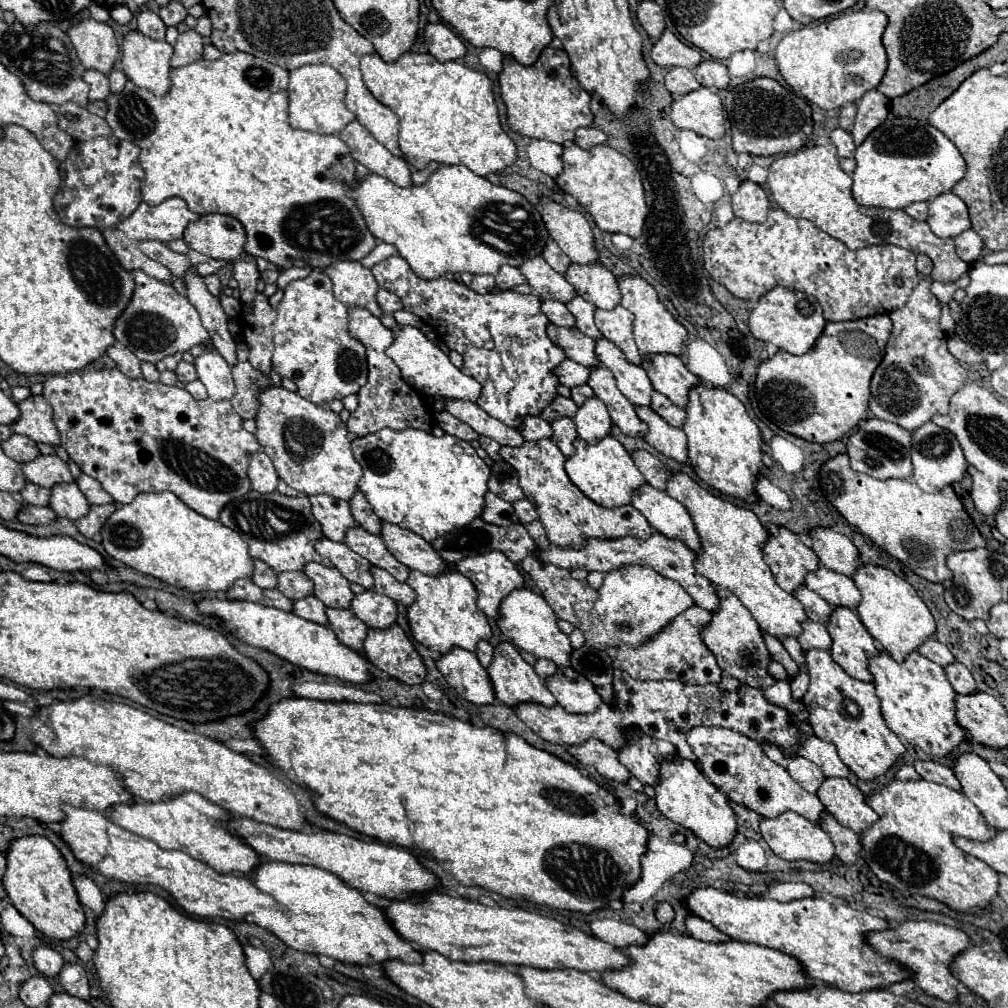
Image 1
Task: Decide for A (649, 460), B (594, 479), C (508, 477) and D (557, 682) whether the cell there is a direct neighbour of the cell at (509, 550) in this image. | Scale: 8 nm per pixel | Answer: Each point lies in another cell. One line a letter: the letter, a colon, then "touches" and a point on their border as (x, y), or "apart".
A: apart
B: apart
C: apart
D: apart

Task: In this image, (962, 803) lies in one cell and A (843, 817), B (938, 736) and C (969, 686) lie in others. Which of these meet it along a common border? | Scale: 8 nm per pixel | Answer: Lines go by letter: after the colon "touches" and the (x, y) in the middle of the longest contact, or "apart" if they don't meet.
A: touches (874, 811)
B: apart
C: apart

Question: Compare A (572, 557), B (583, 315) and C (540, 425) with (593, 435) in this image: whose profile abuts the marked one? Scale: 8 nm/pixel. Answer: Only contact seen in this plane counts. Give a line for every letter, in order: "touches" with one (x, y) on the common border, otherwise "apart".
A: apart
B: apart
C: apart

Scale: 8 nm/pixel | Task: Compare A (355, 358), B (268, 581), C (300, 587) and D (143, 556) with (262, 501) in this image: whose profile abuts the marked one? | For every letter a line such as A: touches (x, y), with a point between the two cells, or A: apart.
A: apart
B: touches (267, 564)
C: touches (290, 570)
D: touches (238, 535)

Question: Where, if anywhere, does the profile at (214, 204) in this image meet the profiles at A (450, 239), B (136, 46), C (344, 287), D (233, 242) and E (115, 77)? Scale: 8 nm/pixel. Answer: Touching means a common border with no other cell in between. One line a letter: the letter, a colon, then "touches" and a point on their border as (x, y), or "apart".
A: touches (356, 204)
B: touches (152, 91)
C: touches (339, 261)
D: touches (232, 217)
E: touches (119, 91)

